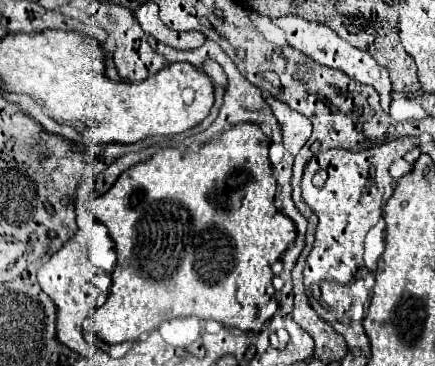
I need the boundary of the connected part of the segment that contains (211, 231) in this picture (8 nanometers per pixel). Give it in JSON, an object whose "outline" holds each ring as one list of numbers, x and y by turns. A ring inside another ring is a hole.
{"outline":[[241,123,235,125,231,129,227,129,219,141,209,141,205,143,197,153,193,151,179,151,179,149,163,149,157,155,153,155,149,161,135,165,133,169,127,169,125,173,121,173,121,177,117,179,117,183,101,197,95,197,93,201,89,201,87,209,107,227,113,245,115,245,115,253,117,253,117,265,111,273,113,285,107,297,107,303,101,305,95,313,93,313,93,333,105,341,107,345,115,345,115,343,123,343,123,341,137,341,143,333,155,331,159,329,159,325,163,321,169,321,173,317,199,317,199,319,213,319,219,321,225,327,235,327,241,331,261,331,261,327,265,325,265,321,269,321,273,317,273,313,277,311,279,303,275,299,275,289,271,285,271,265,281,257,281,253,287,249,287,245,295,239,295,225,293,221,289,221,289,217,285,217,283,213,277,211,277,207,273,205,275,199,275,189,277,189,277,181,271,173,271,161,267,157,269,151,269,143,271,139,261,131,259,125,249,125,249,123]]}

